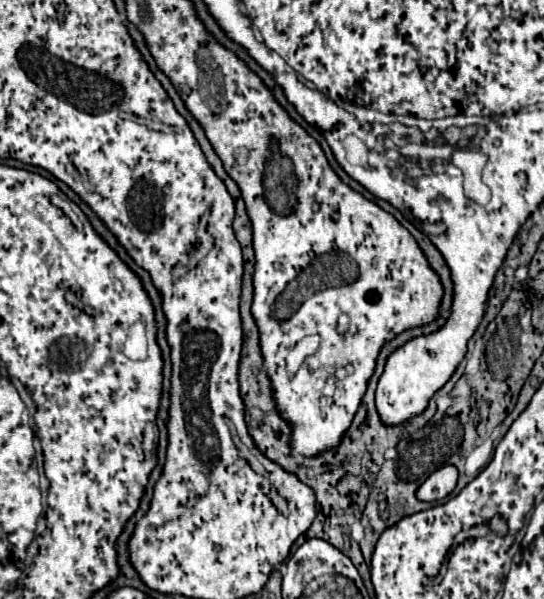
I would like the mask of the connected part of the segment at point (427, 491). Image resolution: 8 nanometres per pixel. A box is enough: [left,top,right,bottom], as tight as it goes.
[416,465,458,503]

